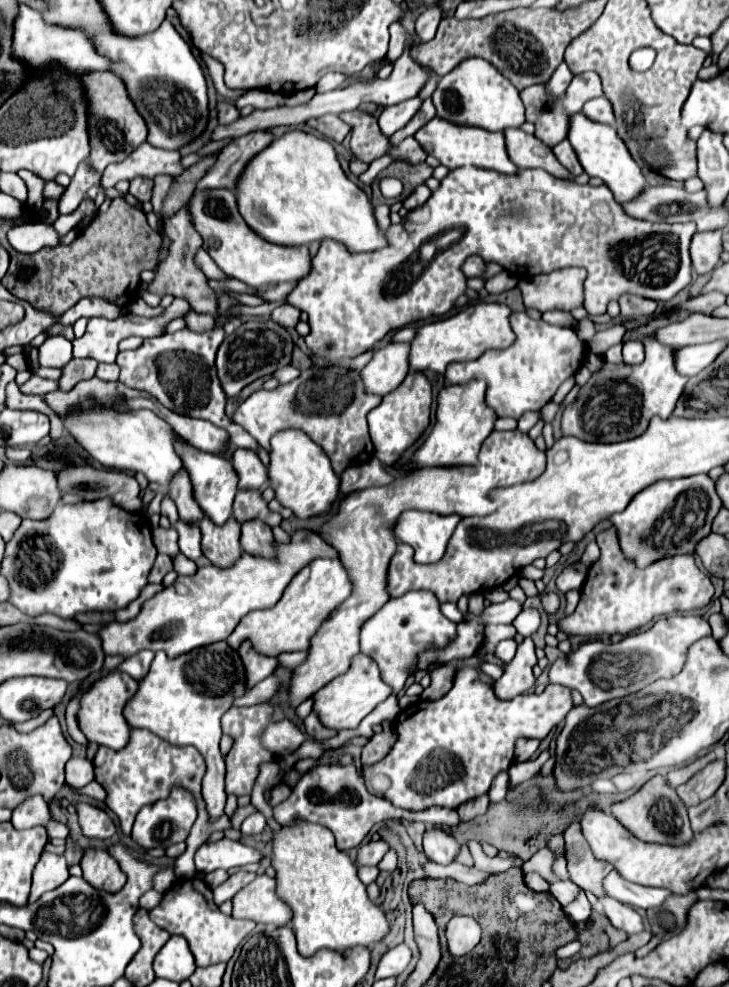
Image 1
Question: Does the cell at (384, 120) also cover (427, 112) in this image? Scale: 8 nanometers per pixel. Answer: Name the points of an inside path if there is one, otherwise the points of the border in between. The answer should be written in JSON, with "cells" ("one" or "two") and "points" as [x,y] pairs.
{"cells":"two","points":[[389,139],[394,132],[408,125],[408,122],[420,111],[423,101]]}

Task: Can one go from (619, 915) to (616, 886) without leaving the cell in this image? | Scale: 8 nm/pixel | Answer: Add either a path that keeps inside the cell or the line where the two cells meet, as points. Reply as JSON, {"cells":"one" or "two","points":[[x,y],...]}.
{"cells":"two","points":[[607,897],[615,898],[616,900],[618,900],[618,902],[621,902],[622,904],[627,904],[631,907],[635,907],[635,909],[640,911]]}

